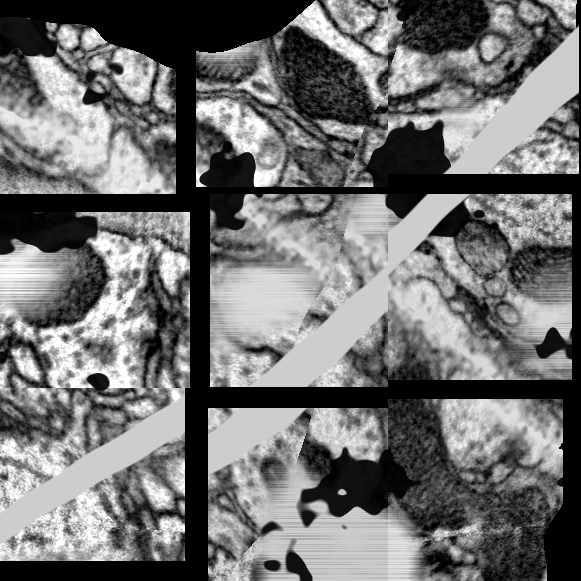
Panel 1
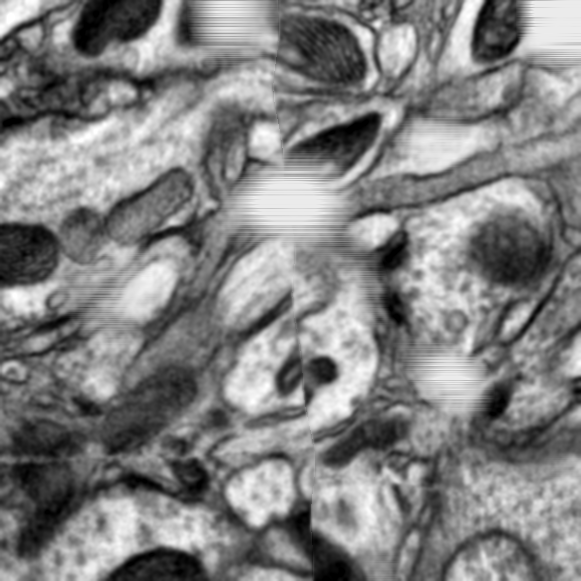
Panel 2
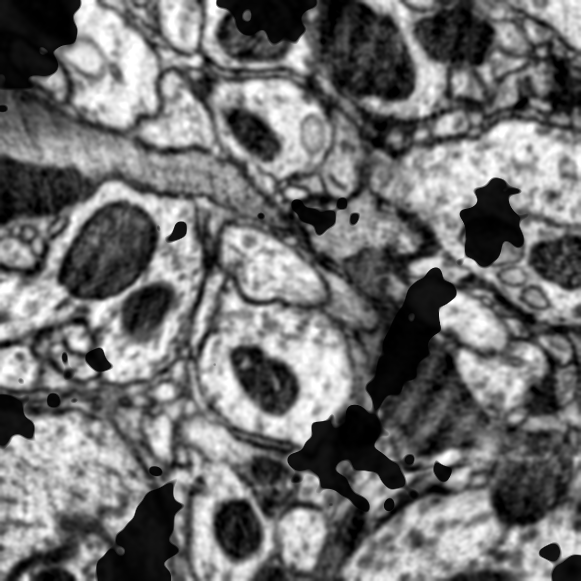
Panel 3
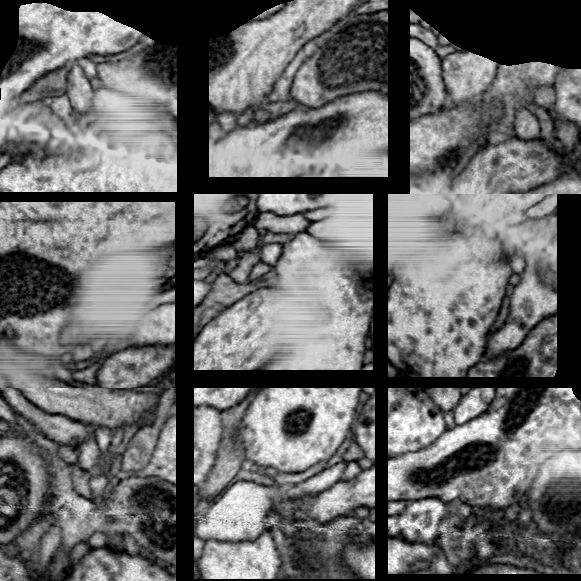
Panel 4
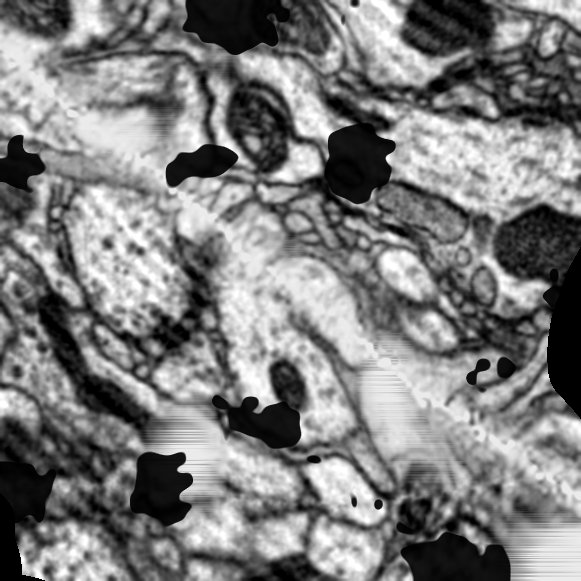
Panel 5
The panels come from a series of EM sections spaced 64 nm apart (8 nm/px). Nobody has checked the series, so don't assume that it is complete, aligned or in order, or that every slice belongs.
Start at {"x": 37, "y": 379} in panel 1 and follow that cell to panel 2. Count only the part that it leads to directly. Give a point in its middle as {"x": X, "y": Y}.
{"x": 515, "y": 320}

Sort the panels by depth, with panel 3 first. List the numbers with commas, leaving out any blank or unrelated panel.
3, 1, 2, 5, 4

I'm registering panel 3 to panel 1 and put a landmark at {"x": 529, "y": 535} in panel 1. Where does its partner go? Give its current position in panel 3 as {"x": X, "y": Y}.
{"x": 549, "y": 464}

